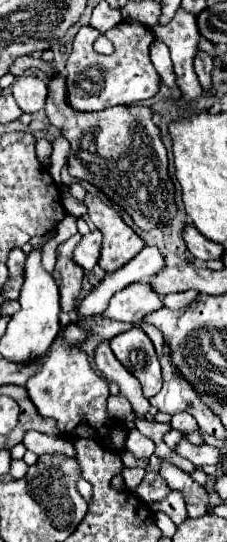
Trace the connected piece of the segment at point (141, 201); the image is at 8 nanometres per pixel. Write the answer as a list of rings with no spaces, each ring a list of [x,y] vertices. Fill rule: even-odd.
[[[58,74],[48,82],[48,98],[46,98],[46,116],[48,120],[60,128],[60,132],[68,138],[72,150],[68,158],[68,172],[78,180],[88,180],[94,188],[98,188],[108,200],[118,204],[126,210],[134,224],[142,230],[154,230],[158,226],[166,226],[178,212],[176,206],[176,188],[168,174],[168,152],[160,138],[160,128],[152,122],[152,110],[142,104],[128,104],[128,106],[112,106],[100,112],[76,112],[68,104],[68,88],[66,78]]]

